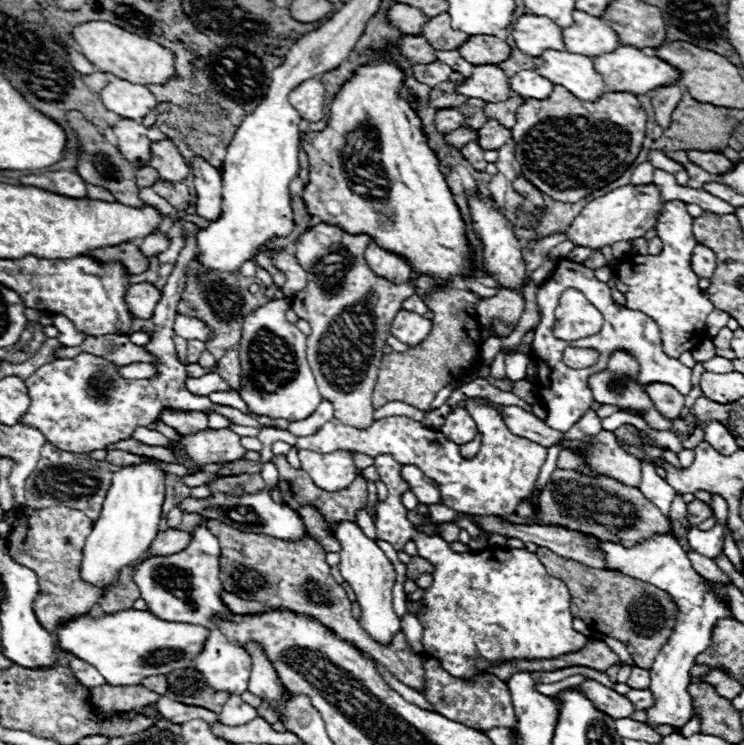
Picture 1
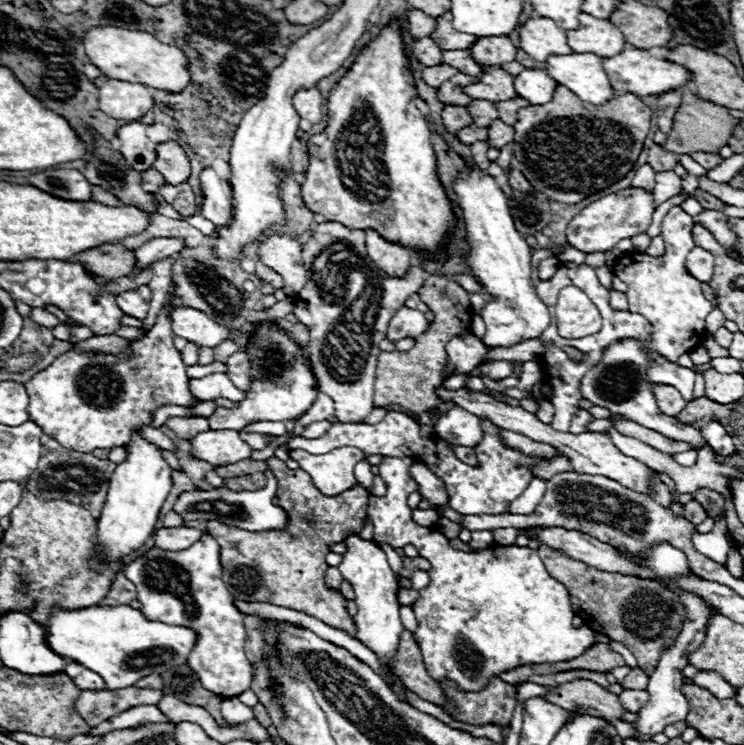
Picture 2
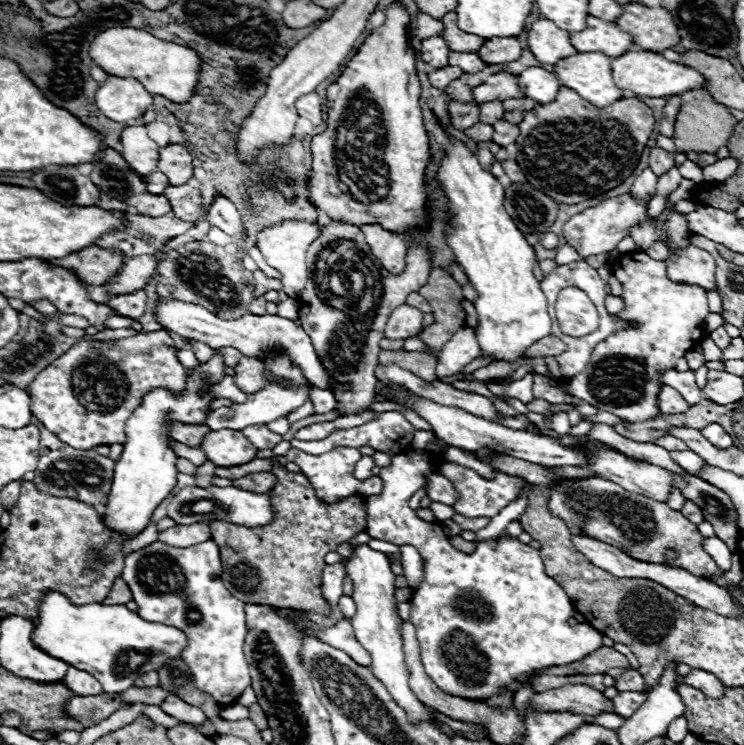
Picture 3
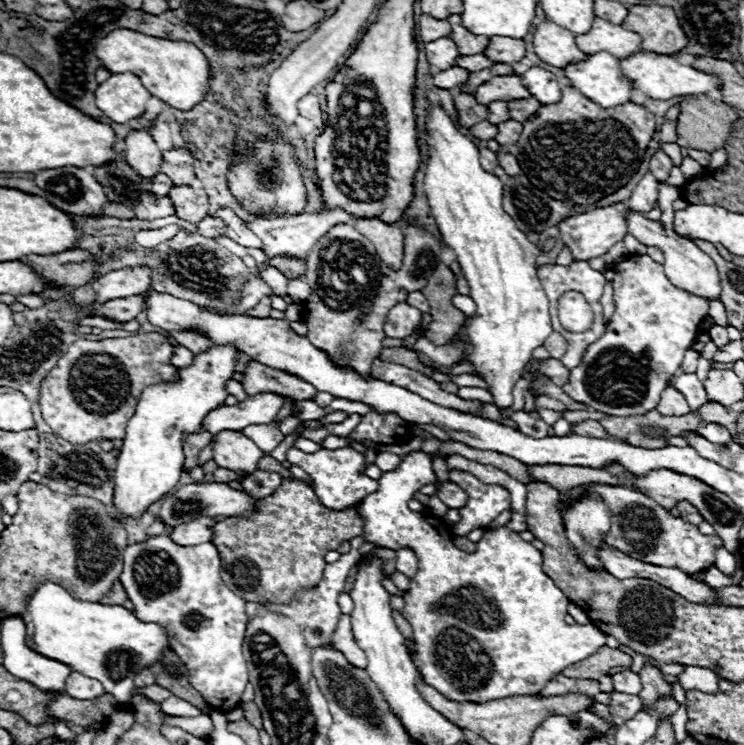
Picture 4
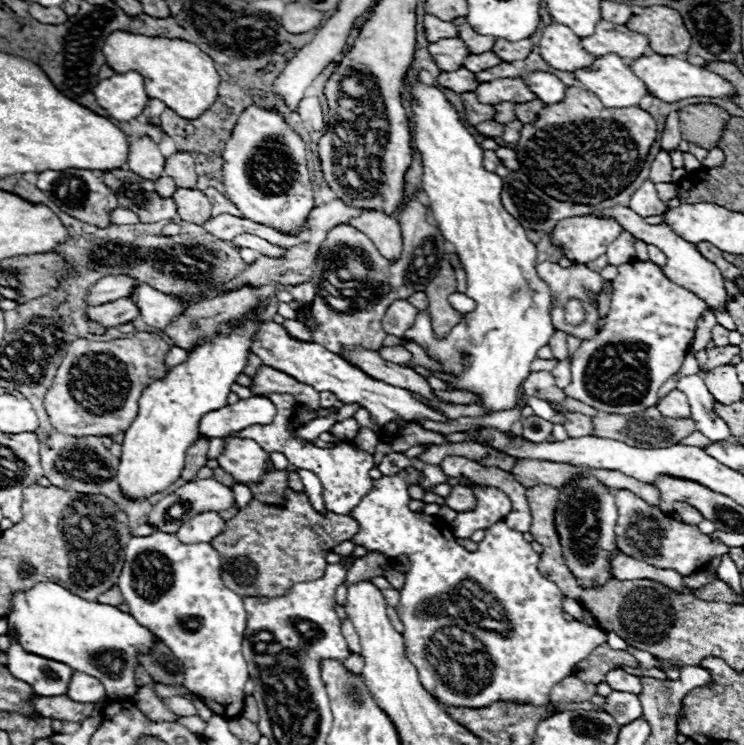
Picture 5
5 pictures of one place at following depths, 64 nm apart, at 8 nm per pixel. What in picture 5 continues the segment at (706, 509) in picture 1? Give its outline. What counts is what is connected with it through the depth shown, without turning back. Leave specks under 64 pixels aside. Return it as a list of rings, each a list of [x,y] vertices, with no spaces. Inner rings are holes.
[[[676,502],[674,510],[682,516],[682,522],[686,522],[686,524],[700,524],[704,520],[702,514],[696,508],[692,508],[690,504],[686,504],[686,502]]]

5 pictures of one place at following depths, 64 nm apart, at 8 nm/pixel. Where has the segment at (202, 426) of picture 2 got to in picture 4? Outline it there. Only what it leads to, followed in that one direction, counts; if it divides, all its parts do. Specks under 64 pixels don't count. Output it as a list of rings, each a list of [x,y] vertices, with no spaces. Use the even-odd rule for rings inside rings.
[[[198,430],[196,434],[190,434],[190,436],[184,436],[184,454],[186,454],[186,462],[184,462],[184,468],[192,468],[192,466],[196,466],[196,456],[198,456],[198,452],[202,450],[202,448],[206,448],[208,444],[210,444],[210,440],[212,440],[212,436],[210,436],[210,432],[206,432],[206,430]]]

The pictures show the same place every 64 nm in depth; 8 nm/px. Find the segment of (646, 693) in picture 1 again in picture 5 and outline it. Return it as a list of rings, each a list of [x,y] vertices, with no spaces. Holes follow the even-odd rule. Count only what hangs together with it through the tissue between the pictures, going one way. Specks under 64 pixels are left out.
[[[612,692],[606,698],[604,710],[614,716],[614,720],[618,720],[618,724],[630,724],[630,720],[636,720],[638,716],[642,716],[642,706],[636,694],[628,694],[628,692]]]

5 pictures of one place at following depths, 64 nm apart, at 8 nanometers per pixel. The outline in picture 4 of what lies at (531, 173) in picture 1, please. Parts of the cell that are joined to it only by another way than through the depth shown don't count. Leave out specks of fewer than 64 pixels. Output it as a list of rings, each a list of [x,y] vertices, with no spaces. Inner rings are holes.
[[[564,86],[560,102],[538,108],[532,120],[526,120],[522,124],[522,134],[516,142],[516,158],[524,176],[550,198],[568,204],[592,204],[622,188],[636,174],[654,132],[656,120],[648,108],[634,102],[622,104],[618,108],[600,108],[598,104],[582,96],[576,88]]]

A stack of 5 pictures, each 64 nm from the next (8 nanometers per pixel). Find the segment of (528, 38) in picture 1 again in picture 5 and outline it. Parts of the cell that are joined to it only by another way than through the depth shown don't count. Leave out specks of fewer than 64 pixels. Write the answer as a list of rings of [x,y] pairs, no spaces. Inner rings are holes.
[[[548,24],[538,40],[538,54],[556,70],[572,72],[576,68],[588,68],[594,56],[580,46],[580,38],[562,24]]]

